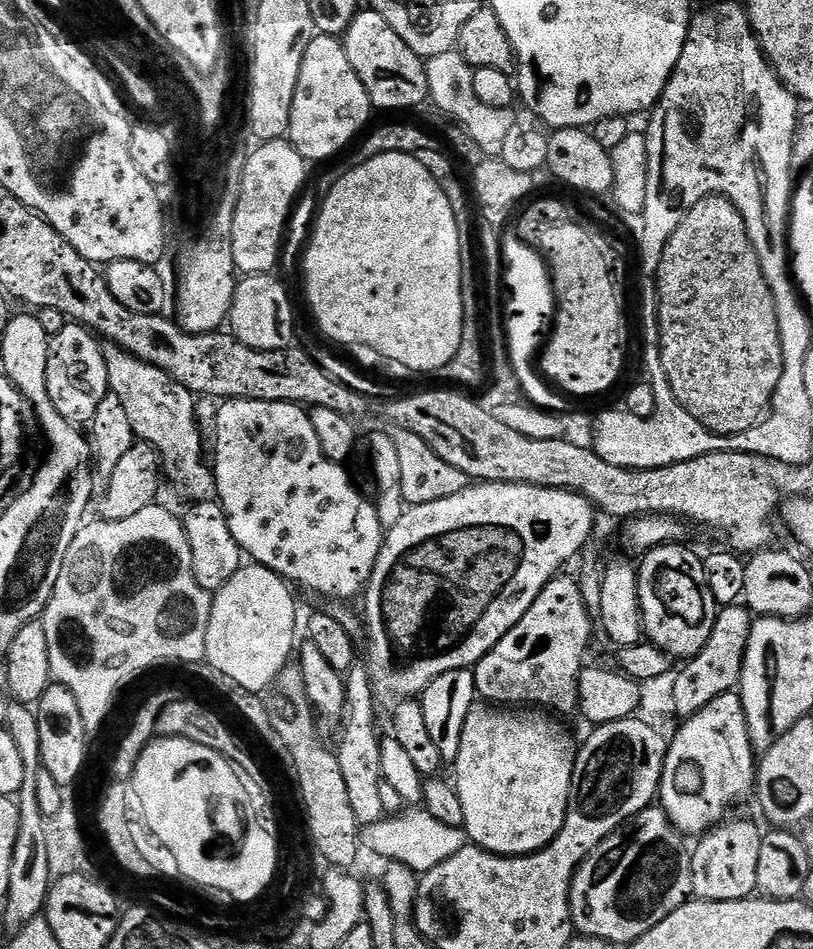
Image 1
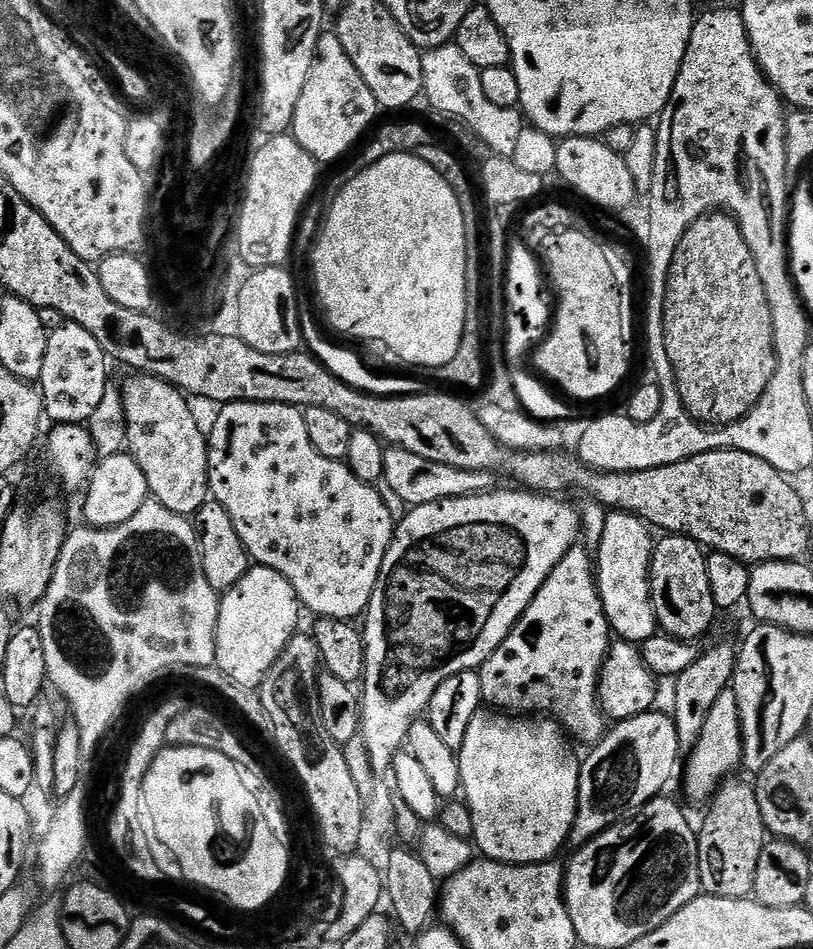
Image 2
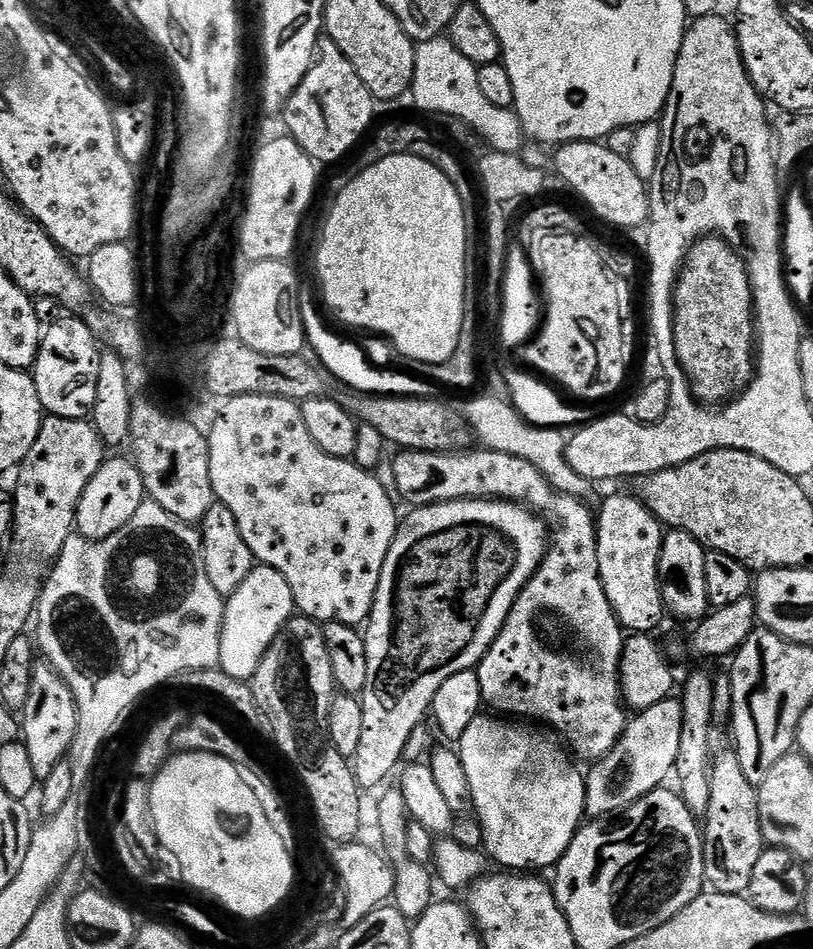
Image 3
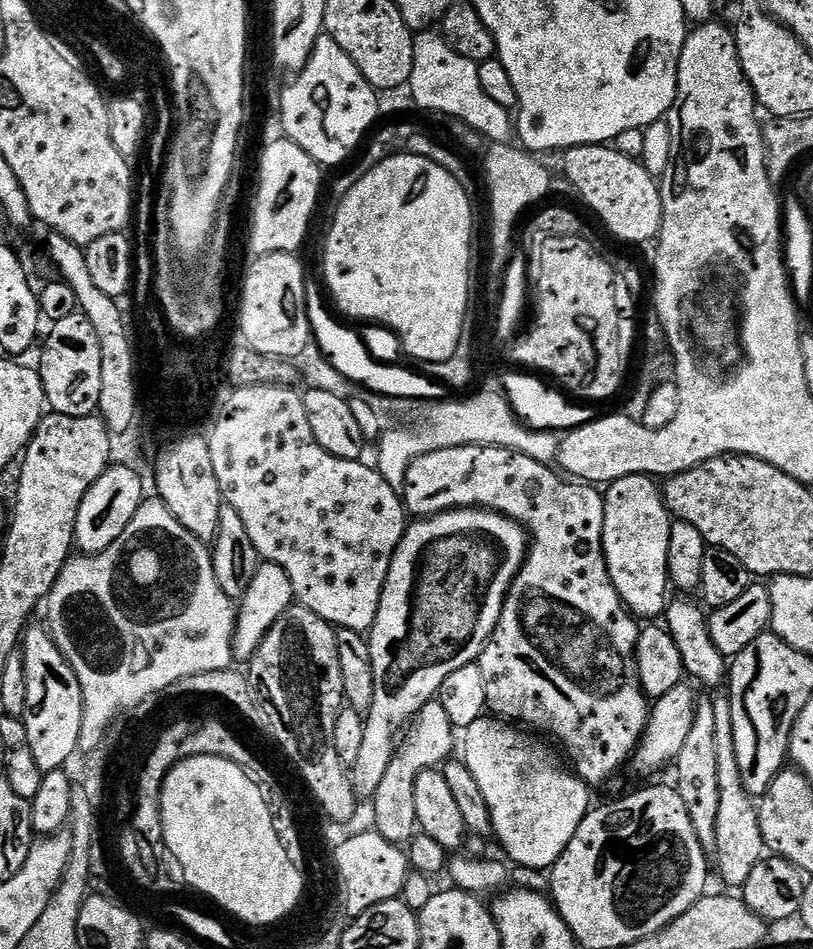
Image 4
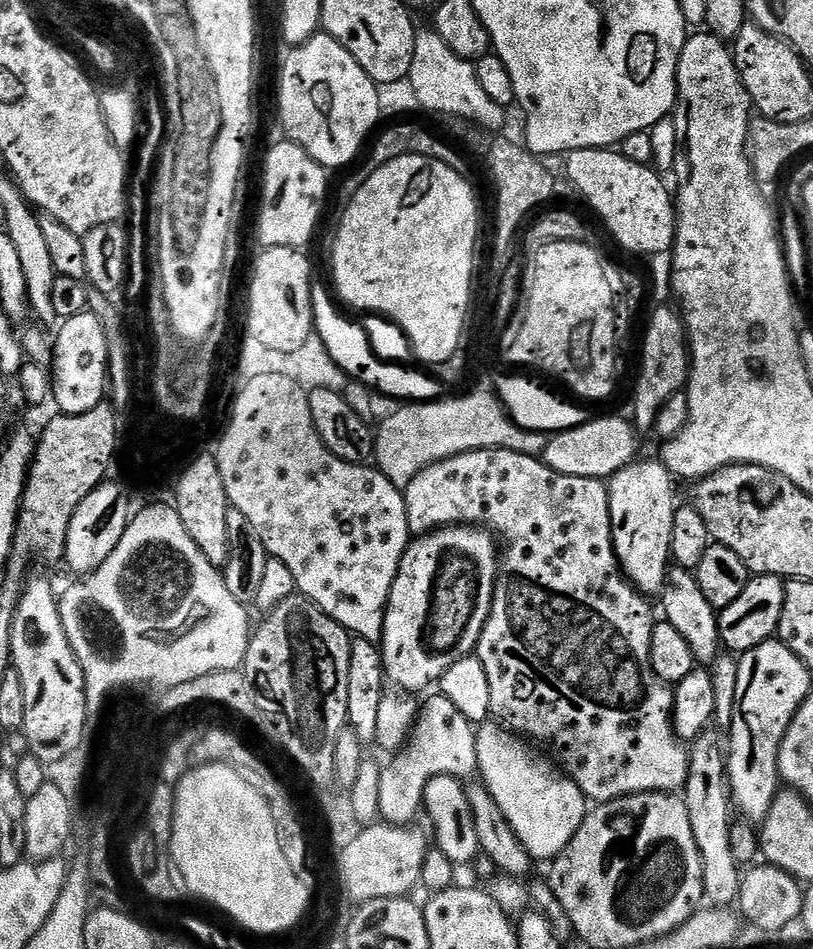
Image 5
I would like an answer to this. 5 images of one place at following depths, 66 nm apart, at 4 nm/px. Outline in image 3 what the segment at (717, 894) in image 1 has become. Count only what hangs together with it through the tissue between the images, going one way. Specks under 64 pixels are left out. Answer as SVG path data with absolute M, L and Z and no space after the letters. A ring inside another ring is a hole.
M728 746L715 753L710 775L710 806L702 824L704 837L704 878L714 892L738 896L747 893L754 873L754 866L766 845L760 811L758 788L746 778L742 762L738 762L735 747Z

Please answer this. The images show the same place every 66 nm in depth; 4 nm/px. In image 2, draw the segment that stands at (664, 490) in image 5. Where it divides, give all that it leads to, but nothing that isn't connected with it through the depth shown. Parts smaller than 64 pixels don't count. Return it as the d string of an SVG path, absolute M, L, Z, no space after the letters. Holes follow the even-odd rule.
M609 511L607 515L602 544L594 557L596 585L609 629L621 641L639 646L658 632L652 587L648 581L652 572L654 532L648 523L632 512Z

